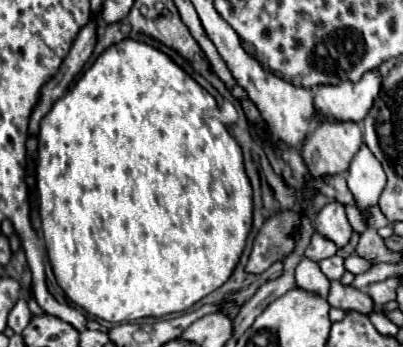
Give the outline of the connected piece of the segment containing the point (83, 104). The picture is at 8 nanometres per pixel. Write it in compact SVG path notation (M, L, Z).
M125 38L113 46L109 46L95 64L61 96L47 116L41 120L39 130L39 156L37 156L37 194L39 194L39 214L43 224L43 238L49 254L49 262L53 266L53 274L63 292L87 314L107 320L115 324L135 322L145 316L167 316L175 312L183 312L199 302L203 296L211 294L219 286L227 282L233 268L239 262L239 256L245 248L247 234L251 230L251 184L245 174L243 154L235 138L229 134L225 124L217 116L215 98L197 84L181 66L177 66L165 52Z

